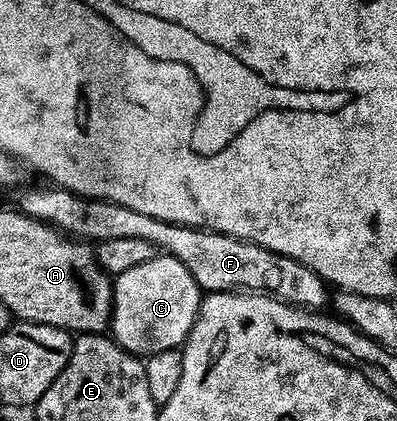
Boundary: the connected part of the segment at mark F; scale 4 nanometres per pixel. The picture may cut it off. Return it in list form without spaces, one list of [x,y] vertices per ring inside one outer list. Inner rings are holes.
[[[43,185],[32,187],[20,195],[18,210],[22,215],[46,223],[49,227],[63,231],[65,235],[81,241],[88,240],[99,245],[106,241],[118,241],[118,237],[138,237],[150,241],[150,245],[166,255],[173,255],[186,269],[201,289],[201,292],[247,291],[263,293],[280,299],[283,303],[293,303],[305,309],[320,309],[329,302],[330,291],[323,279],[306,265],[285,255],[274,253],[257,243],[239,239],[233,235],[223,235],[217,231],[206,231],[199,227],[183,227],[180,223],[167,223],[138,213],[138,209],[126,209],[126,205],[111,203],[105,199],[87,199],[63,187]]]

